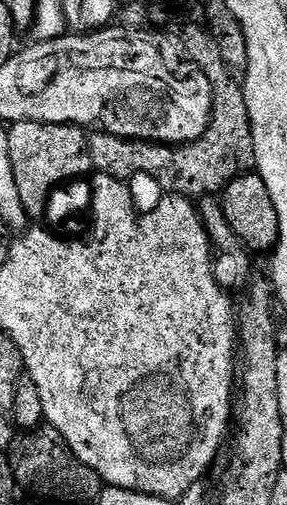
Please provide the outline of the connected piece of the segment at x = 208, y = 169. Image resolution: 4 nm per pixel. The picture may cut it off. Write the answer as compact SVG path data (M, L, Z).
M203 27L200 28L188 28L183 29L184 40L182 39L183 47L186 49L187 55L190 59L196 63L202 71L205 72L209 82L212 83L213 88L213 110L212 117L209 120L208 129L200 138L196 141L190 141L188 144L177 144L175 146L171 144L154 144L150 140L124 140L121 136L111 136L109 132L103 130L96 130L88 136L88 153L92 159L92 167L101 176L112 176L115 180L122 180L125 182L131 181L131 176L149 176L158 187L161 188L161 193L171 194L174 196L186 196L189 198L212 198L217 194L223 193L223 190L227 184L229 184L234 178L251 173L256 167L256 159L254 158L254 138L252 137L252 123L250 122L250 114L246 110L246 98L244 97L244 89L241 81L237 77L232 75L232 71L226 66L226 62L222 62L222 53L218 50L218 42L214 42L214 38Z

